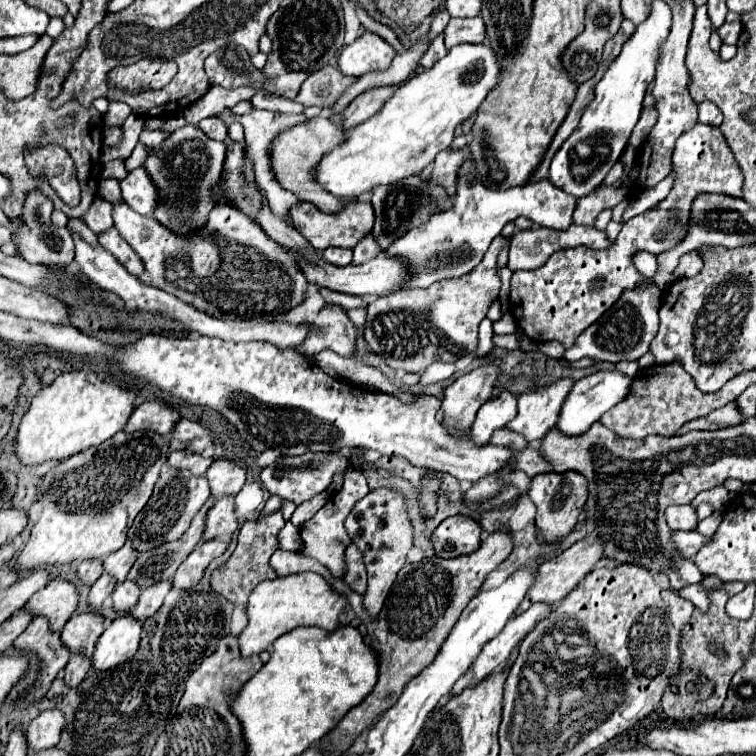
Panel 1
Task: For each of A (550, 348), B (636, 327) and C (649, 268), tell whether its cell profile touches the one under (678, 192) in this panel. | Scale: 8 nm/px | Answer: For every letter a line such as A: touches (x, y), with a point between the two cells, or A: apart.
A: touches (554, 340)
B: touches (603, 312)
C: touches (635, 264)

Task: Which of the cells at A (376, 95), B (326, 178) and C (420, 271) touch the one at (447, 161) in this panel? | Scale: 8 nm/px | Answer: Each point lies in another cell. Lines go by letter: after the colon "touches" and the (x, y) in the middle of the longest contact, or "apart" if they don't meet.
A: apart
B: touches (436, 155)
C: touches (457, 174)

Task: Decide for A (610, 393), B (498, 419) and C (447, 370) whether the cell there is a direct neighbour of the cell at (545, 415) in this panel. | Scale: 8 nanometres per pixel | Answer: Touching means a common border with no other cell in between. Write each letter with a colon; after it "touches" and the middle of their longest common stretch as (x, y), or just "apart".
A: touches (564, 402)
B: touches (517, 410)
C: apart

